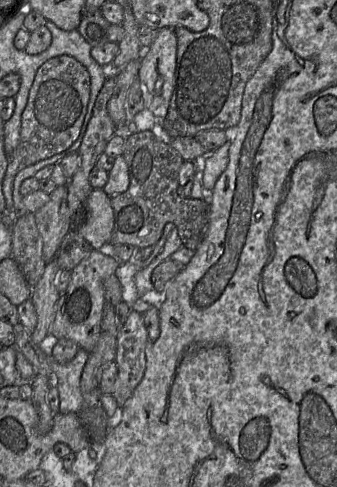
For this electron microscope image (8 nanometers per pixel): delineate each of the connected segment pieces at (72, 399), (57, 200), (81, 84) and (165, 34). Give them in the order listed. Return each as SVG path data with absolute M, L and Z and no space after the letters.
M79 348L75 357L68 363L60 364L49 355L49 362L54 373L54 383L59 391L60 413L78 413L83 403L80 380L89 358L89 352Z
M57 186L49 195L49 201L34 213L46 263L55 258L62 240L71 230L67 186Z
M60 55L42 64L30 88L21 117L19 156L22 166L30 166L68 149L78 138L90 99L90 75L74 57Z
M173 28L158 30L157 37L140 59L138 80L144 107L156 117L165 118L174 91L177 64L177 37Z

